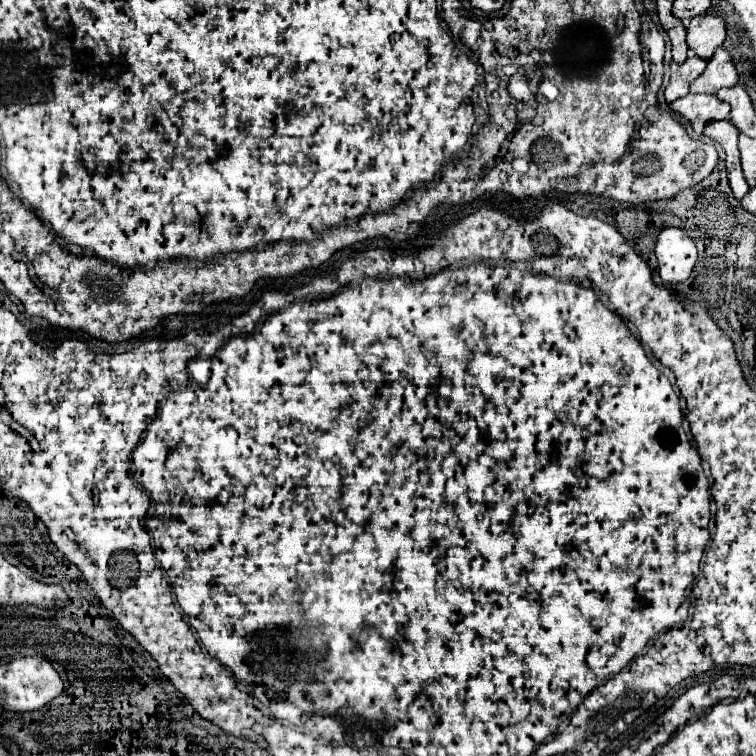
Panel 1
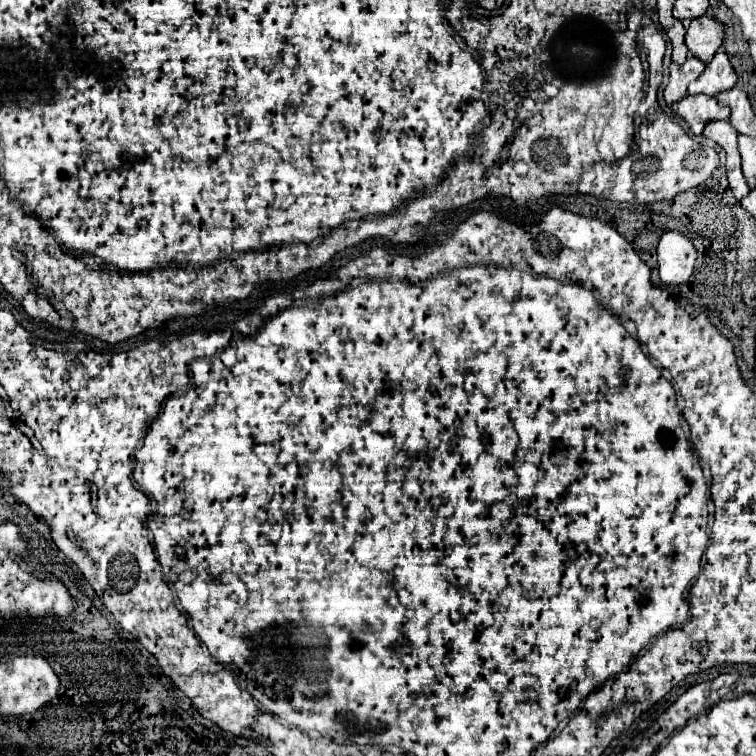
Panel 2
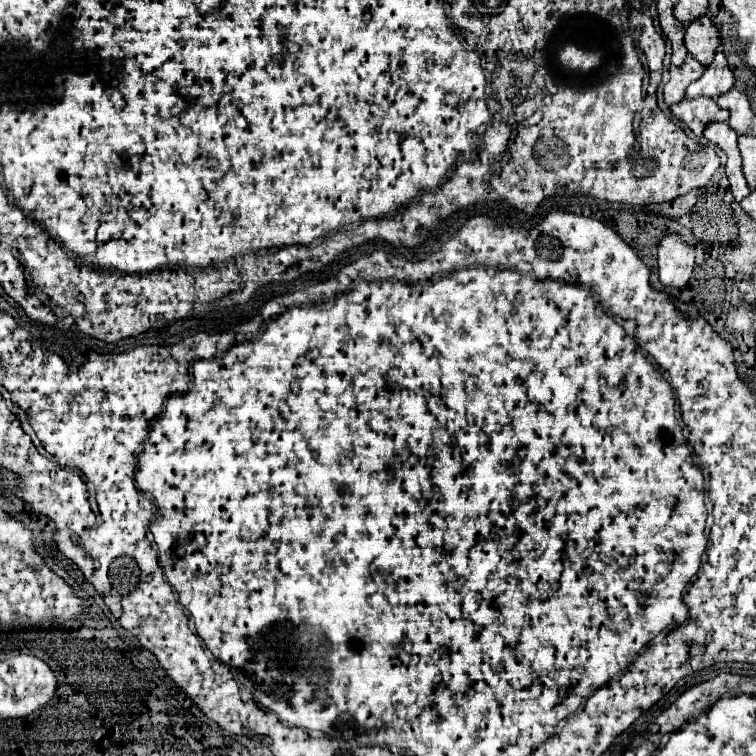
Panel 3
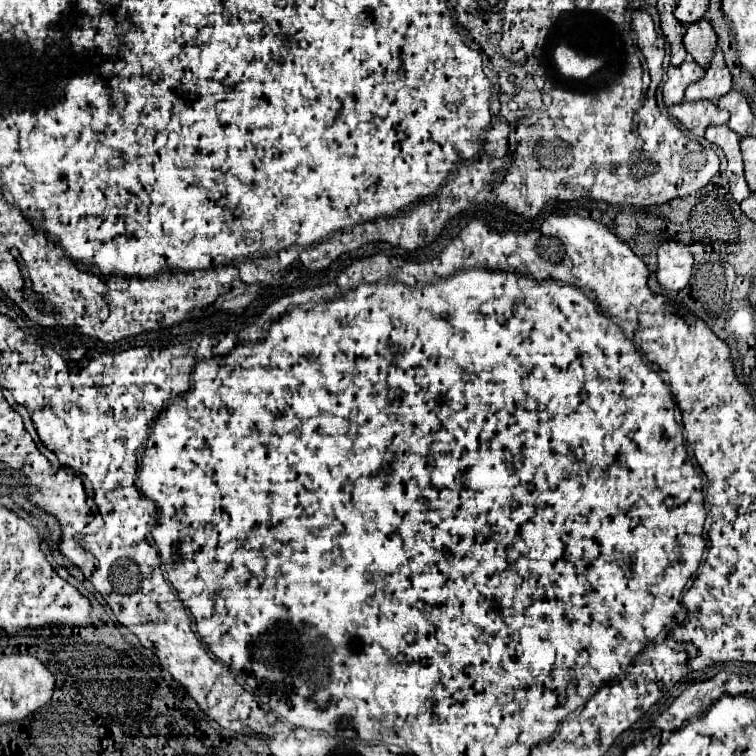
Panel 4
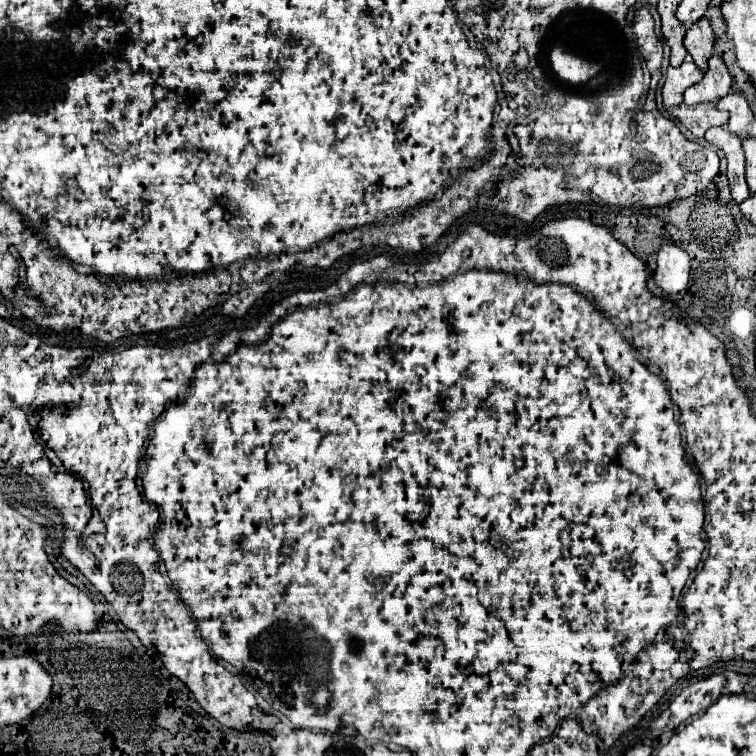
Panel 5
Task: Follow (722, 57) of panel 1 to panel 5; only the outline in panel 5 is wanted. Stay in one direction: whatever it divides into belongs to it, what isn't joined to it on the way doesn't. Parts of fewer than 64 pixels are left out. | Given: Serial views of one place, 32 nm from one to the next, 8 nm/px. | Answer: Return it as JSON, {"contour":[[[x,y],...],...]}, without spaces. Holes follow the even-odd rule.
{"contour":[[[712,56],[708,60],[708,72],[704,74],[704,78],[684,92],[684,104],[686,106],[696,106],[704,102],[716,104],[720,98],[724,98],[730,92],[730,84],[732,84],[732,78],[722,58]]]}

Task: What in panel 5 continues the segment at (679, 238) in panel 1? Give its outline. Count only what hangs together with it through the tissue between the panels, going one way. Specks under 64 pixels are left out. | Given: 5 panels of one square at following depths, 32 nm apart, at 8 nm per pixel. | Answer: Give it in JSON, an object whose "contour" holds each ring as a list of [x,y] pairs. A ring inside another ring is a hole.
{"contour":[[[666,244],[658,252],[658,266],[654,270],[654,282],[666,296],[684,292],[690,278],[690,258],[676,244]]]}

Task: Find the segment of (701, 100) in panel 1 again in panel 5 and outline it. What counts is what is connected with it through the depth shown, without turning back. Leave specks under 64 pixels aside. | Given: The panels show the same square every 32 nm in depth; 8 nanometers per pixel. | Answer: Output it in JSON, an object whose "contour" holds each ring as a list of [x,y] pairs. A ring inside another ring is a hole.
{"contour":[[[680,104],[676,108],[668,110],[670,116],[678,118],[680,124],[690,130],[696,138],[704,138],[706,130],[714,126],[726,126],[728,124],[728,112],[718,110],[714,104],[698,104],[696,108],[688,108],[686,104]]]}

